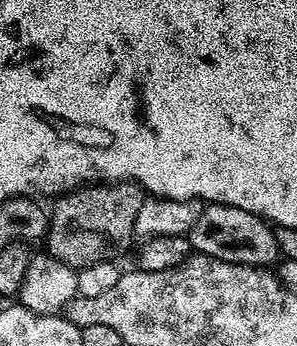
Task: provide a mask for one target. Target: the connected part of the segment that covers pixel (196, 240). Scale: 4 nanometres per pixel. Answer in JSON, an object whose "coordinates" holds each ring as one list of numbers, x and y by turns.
{"coordinates":[[206,204,200,218,196,218,196,222,191,226,188,239,191,249,199,256,211,256,224,262,253,268,273,265,280,256,274,228,267,221,248,210,240,210,227,204]]}

